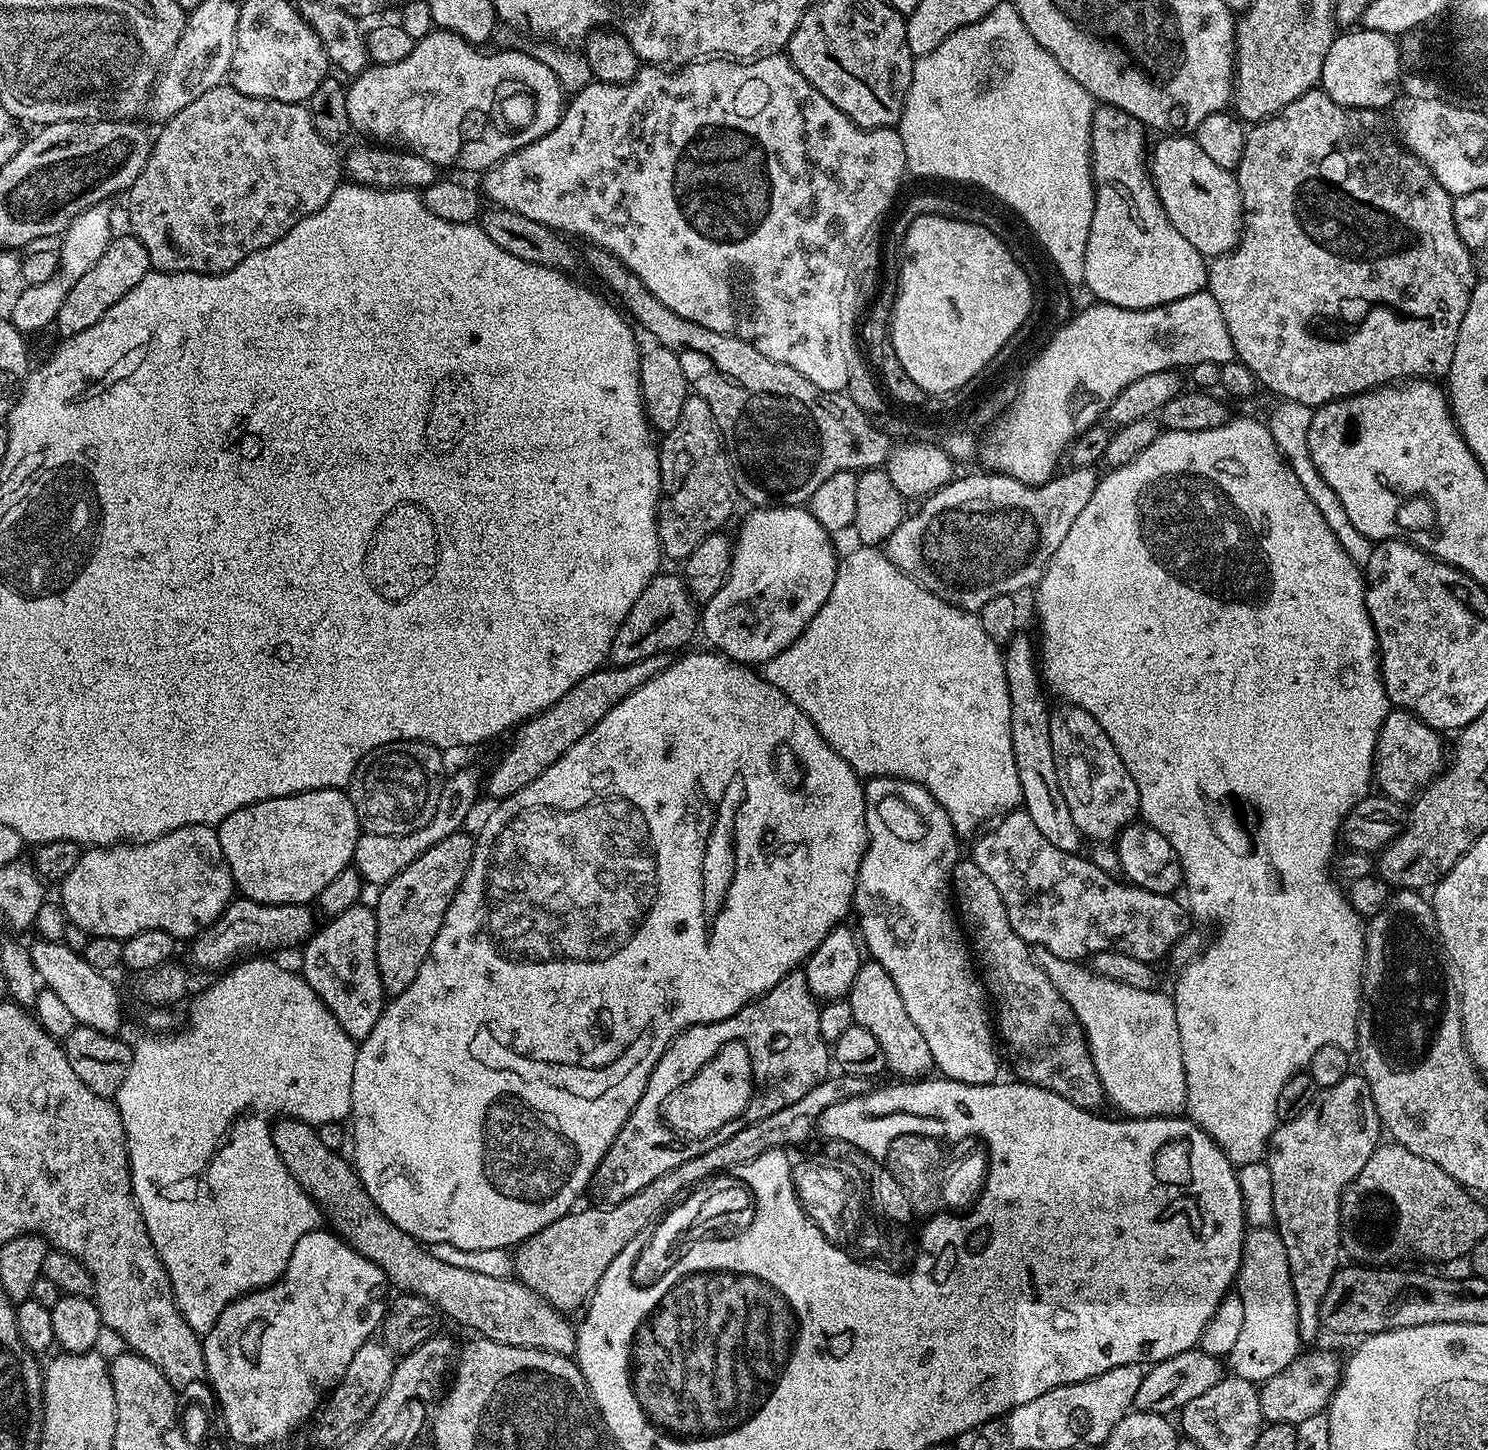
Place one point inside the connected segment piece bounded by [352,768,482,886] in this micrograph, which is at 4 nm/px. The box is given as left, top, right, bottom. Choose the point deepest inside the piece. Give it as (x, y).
(378, 858)

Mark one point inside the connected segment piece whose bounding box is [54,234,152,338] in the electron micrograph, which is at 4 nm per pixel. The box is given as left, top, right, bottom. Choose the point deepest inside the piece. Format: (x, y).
(125, 262)

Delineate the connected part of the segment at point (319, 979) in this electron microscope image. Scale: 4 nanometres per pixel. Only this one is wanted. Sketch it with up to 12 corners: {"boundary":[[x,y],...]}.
{"boundary":[[361,902],[303,945],[304,981],[362,1042],[386,1007],[376,913]]}

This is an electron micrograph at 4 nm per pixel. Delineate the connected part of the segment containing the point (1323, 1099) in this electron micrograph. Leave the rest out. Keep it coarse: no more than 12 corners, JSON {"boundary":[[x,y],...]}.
{"boundary":[[1350,1074],[1277,1127],[1266,1163],[1301,1345],[1341,1267],[1340,1199],[1381,1143]]}

